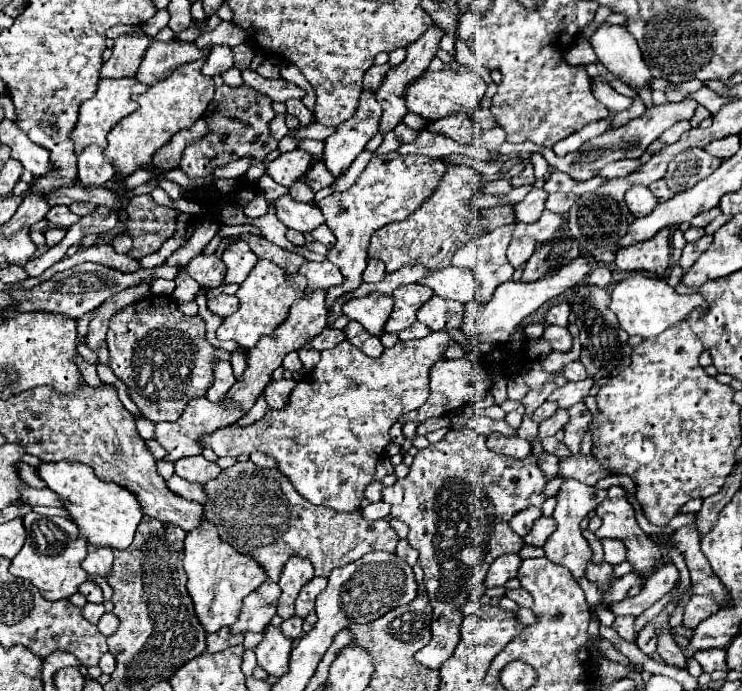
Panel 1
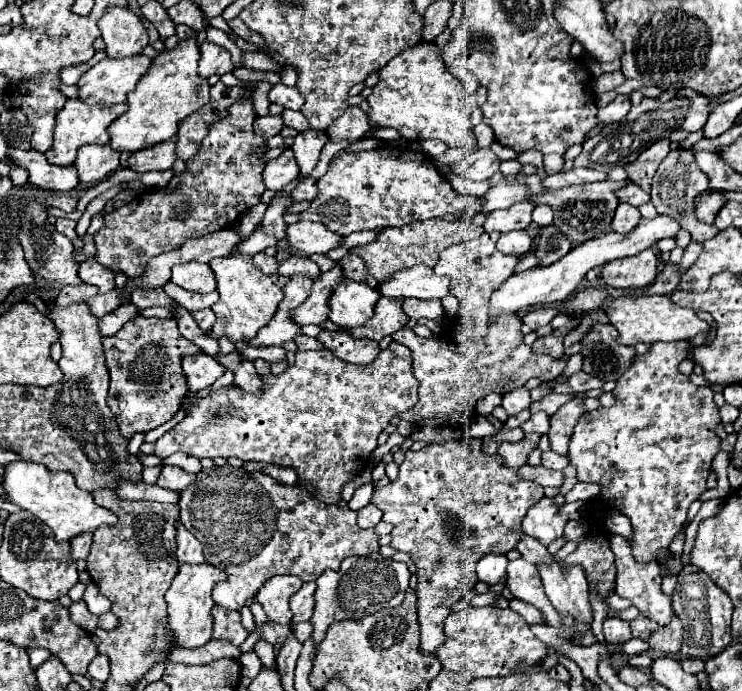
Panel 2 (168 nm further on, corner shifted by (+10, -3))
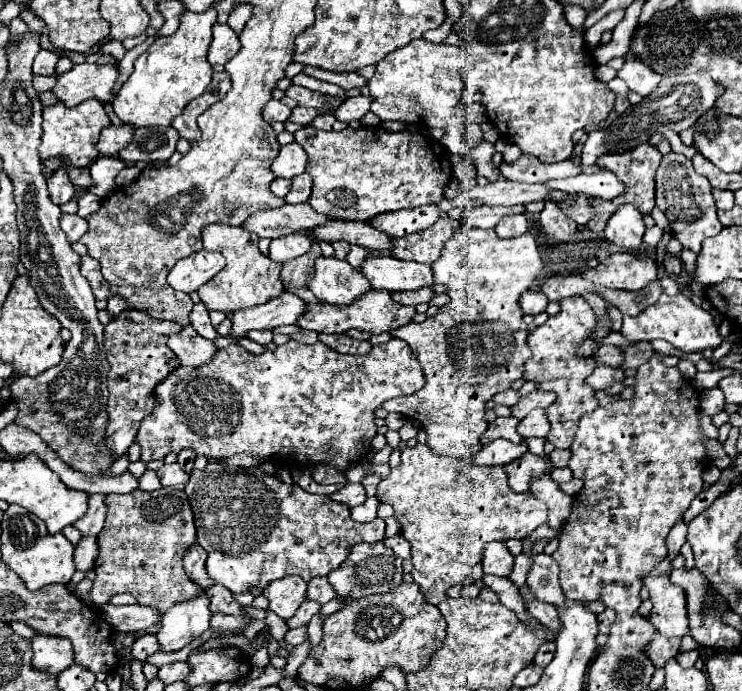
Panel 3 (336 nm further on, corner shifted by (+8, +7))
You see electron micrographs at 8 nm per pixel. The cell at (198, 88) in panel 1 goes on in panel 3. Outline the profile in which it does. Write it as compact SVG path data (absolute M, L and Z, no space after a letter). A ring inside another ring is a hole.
M208 9L204 13L192 13L186 11L180 17L180 27L176 33L168 35L168 37L158 37L150 49L140 55L134 61L134 73L128 77L128 81L122 85L122 89L118 91L118 97L112 101L114 113L120 117L122 123L126 125L134 125L134 127L158 127L158 125L170 125L172 119L176 115L180 115L184 111L184 107L196 99L198 95L204 93L204 89L210 85L212 79L212 65L206 61L206 53L208 53L208 45L212 41L212 25L216 23L216 11Z

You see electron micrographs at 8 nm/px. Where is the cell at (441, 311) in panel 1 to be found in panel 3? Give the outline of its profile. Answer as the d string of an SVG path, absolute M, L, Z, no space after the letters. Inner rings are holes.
M426 287L426 289L416 289L416 291L398 291L398 293L392 293L394 301L400 303L400 305L418 305L418 303L430 303L430 299L434 297L436 293Z

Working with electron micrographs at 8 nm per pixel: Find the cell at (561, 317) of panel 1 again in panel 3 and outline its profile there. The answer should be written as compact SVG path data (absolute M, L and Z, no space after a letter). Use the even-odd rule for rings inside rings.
M526 291L520 297L520 307L528 315L538 315L538 313L546 311L546 305L548 305L548 299L542 291Z

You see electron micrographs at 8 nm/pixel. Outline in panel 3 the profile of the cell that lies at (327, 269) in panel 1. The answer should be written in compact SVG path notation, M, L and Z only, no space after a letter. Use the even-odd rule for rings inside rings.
M290 235L290 237L278 237L270 243L270 257L274 261L290 261L294 257L300 257L304 253L308 253L312 247L312 241L308 239L308 235Z

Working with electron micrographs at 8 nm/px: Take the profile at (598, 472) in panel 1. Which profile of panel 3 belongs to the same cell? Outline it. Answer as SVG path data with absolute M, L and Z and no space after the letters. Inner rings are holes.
M524 453L518 461L512 461L510 465L506 465L506 473L508 473L508 485L514 491L528 491L528 485L532 479L542 477L550 471L550 461L546 461L544 457L532 455L532 453Z

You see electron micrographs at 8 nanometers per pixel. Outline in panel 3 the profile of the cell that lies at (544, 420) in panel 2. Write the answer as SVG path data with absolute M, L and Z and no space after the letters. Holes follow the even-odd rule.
M534 409L530 411L520 423L518 423L518 433L526 439L526 437L546 437L550 431L550 423L548 417L544 413L544 409Z

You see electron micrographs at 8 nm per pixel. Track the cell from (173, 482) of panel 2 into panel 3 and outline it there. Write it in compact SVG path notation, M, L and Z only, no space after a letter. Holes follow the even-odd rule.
M178 463L162 465L158 469L158 477L164 487L182 487L188 481L188 473Z

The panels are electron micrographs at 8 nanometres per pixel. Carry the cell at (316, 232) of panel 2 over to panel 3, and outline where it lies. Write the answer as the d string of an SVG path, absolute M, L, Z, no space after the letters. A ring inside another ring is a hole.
M326 221L322 225L316 225L314 229L308 231L310 237L316 241L348 241L352 245L362 245L366 249L374 251L388 251L390 249L390 235L372 229L366 221Z

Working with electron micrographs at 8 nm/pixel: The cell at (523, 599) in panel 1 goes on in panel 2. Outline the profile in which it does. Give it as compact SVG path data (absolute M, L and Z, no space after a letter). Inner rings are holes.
M512 599L512 601L510 601L510 609L514 609L516 613L520 613L530 625L536 625L536 623L544 625L544 617L540 615L540 611L538 611L536 607L520 601L520 599Z

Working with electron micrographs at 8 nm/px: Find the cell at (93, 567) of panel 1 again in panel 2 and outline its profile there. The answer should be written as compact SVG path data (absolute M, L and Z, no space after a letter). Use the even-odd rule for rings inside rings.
M86 531L84 535L76 535L76 539L72 539L70 545L72 545L72 559L74 561L86 559L90 553L90 545L92 545L92 533Z

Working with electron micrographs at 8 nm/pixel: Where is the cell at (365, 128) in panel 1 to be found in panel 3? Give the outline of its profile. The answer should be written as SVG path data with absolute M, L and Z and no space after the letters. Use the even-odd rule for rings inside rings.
M358 95L358 97L350 97L348 101L344 101L336 111L336 119L342 121L342 123L352 123L352 121L358 121L362 119L368 111L370 111L370 103L372 103L372 97L366 97L366 95Z

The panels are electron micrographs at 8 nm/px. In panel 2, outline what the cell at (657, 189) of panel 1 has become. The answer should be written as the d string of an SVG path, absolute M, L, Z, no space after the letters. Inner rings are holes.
M634 183L624 185L624 187L618 189L614 195L618 197L620 203L630 203L630 205L634 205L634 207L640 207L640 205L644 205L644 203L650 201L650 195L644 193L644 191L642 191L638 185L634 185Z

